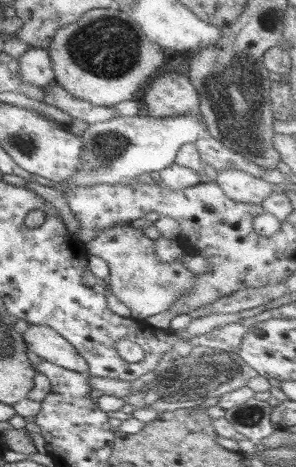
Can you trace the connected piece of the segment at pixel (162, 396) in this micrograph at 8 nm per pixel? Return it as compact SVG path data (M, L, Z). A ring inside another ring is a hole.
M191 346L185 358L172 355L164 363L157 364L156 369L132 381L131 391L134 394L143 393L145 404L162 408L162 412L195 408L197 405L210 407L217 403L220 395L244 386L245 381L256 374L238 355L224 353L222 350L205 350L202 346ZM168 387L172 391L168 391Z

